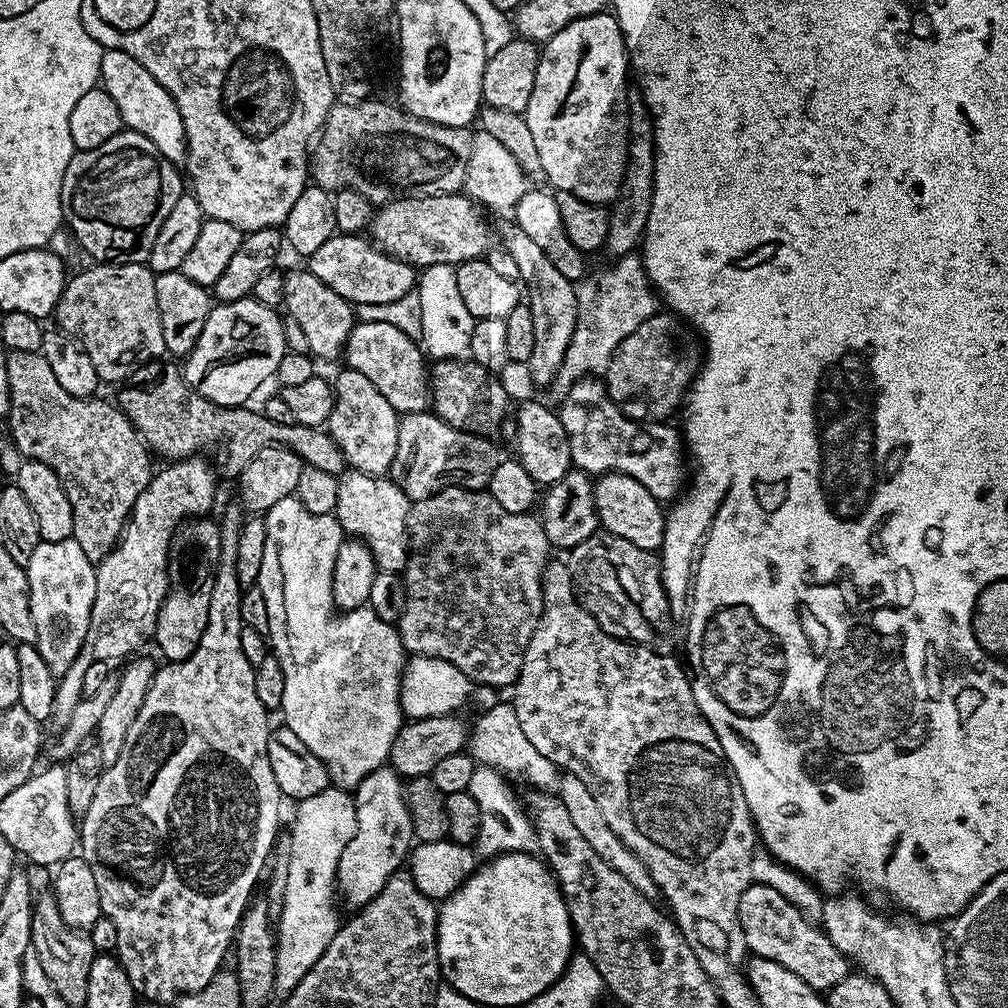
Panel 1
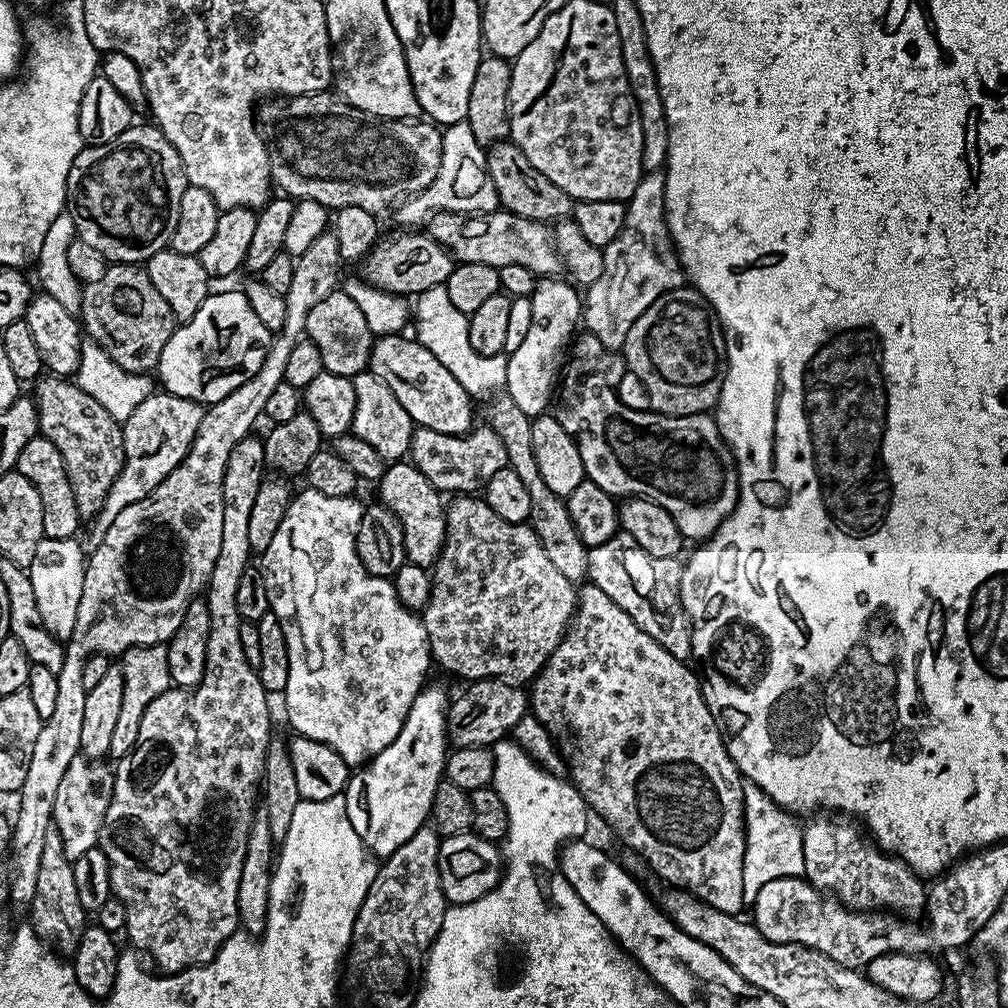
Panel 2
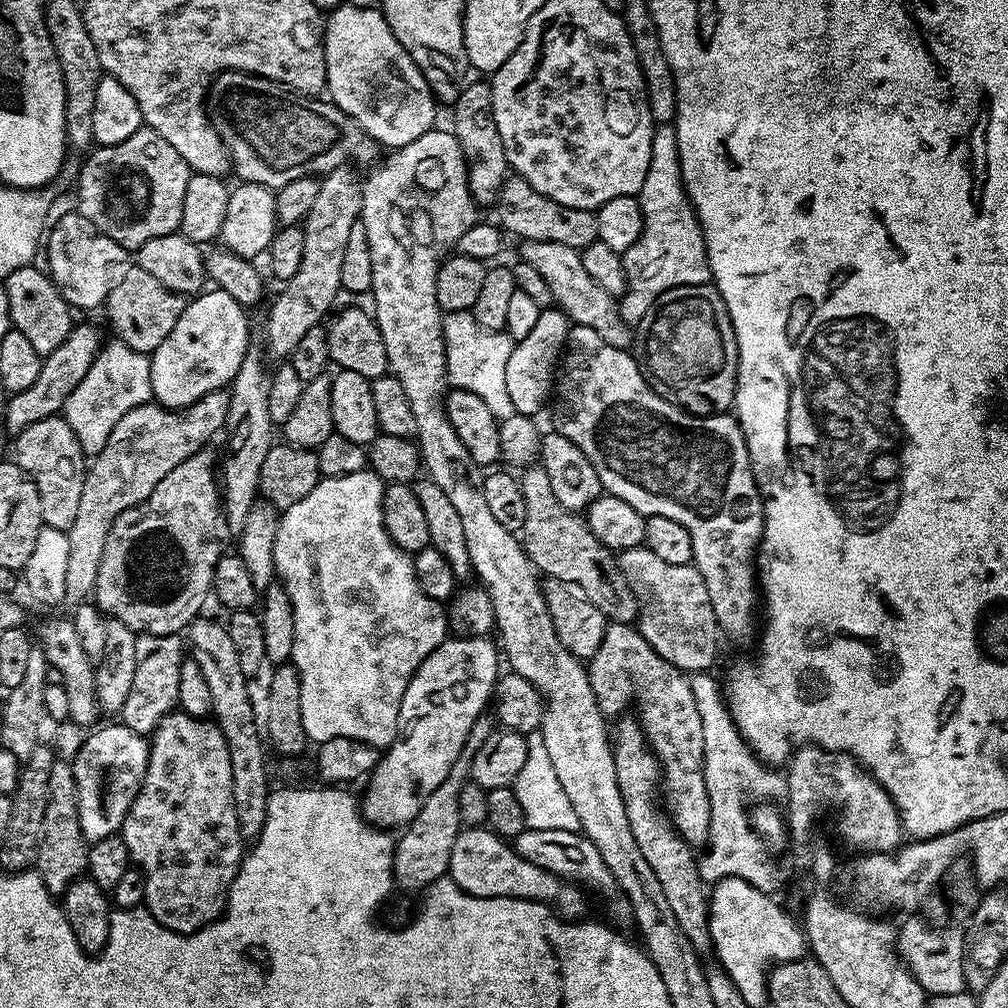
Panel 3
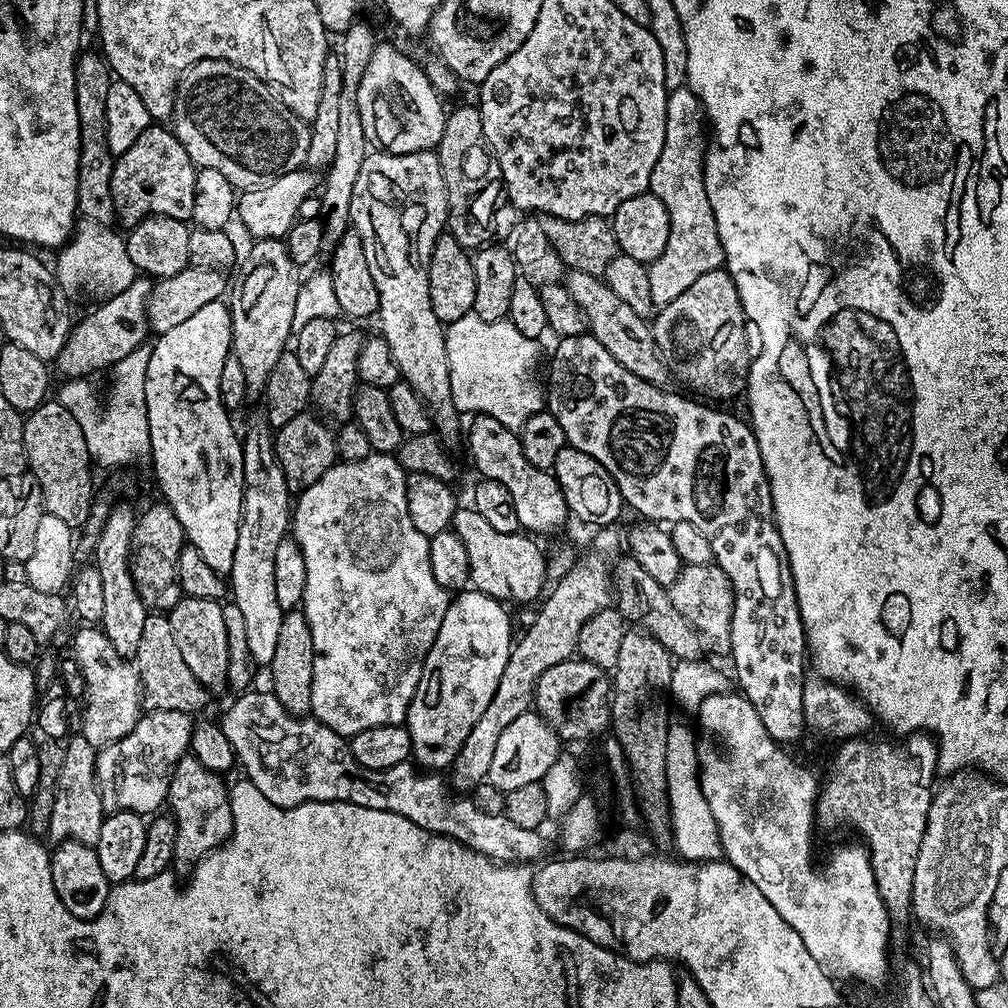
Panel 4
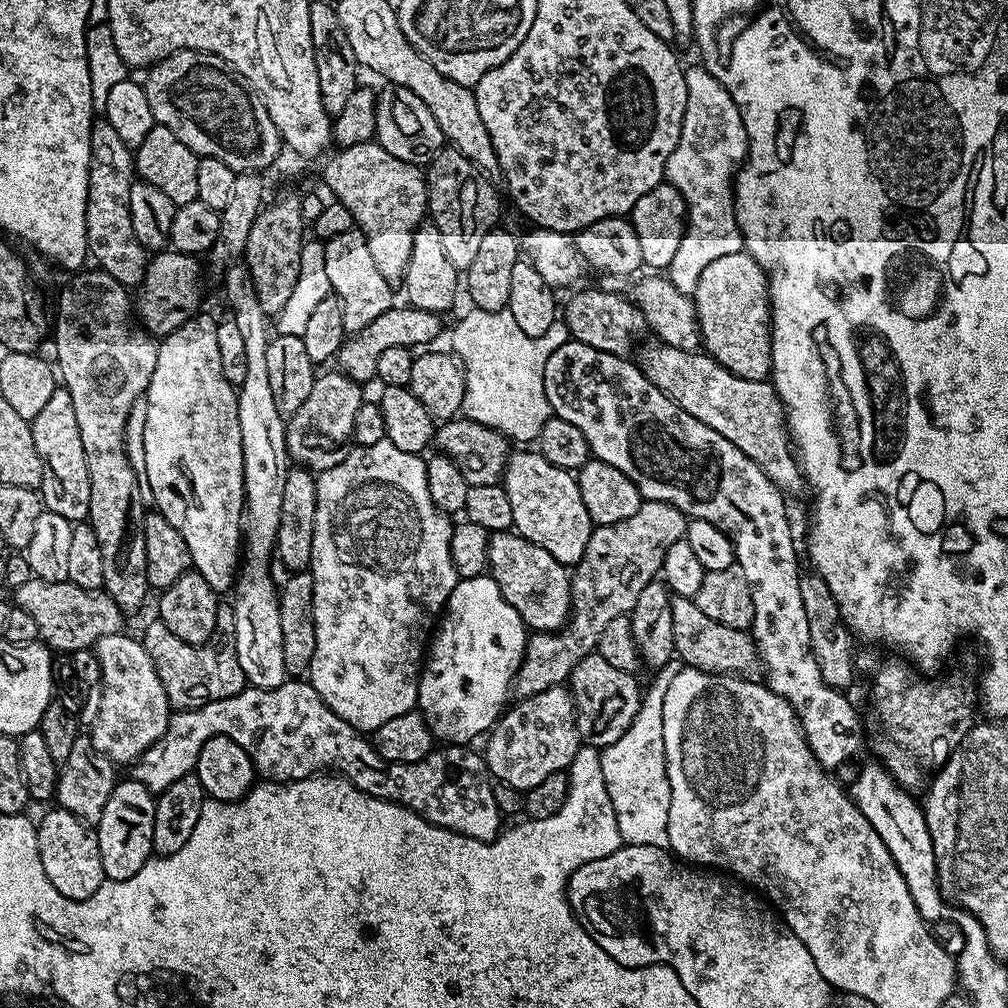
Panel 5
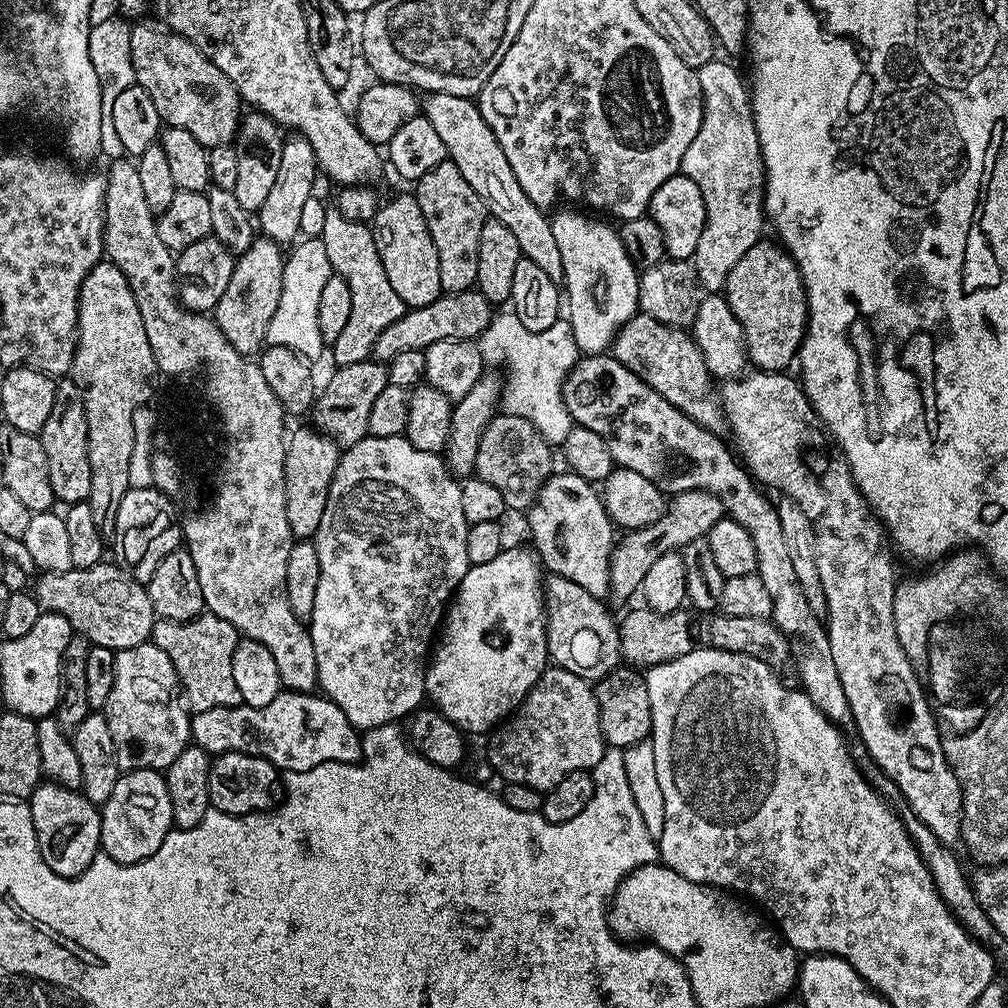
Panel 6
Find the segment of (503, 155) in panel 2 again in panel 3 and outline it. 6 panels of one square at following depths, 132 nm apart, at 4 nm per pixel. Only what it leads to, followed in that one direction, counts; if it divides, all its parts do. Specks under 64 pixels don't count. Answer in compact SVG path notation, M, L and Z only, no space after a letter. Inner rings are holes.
M515 174L509 175L501 186L494 211L500 215L499 227L507 235L509 232L510 235L517 236L517 241L520 242L562 242L562 246L583 250L597 239L595 215L579 208L564 208L558 202L548 200L542 194L538 194L538 190L529 186L521 176Z

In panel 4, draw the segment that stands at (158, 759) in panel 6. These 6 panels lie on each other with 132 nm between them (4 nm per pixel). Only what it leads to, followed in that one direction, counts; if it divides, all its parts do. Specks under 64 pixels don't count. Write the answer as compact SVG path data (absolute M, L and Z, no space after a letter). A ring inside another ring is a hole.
M80 626L73 634L70 656L78 662L84 679L84 721L79 731L86 742L99 750L126 738L142 715L142 689L135 663L120 656L114 646L110 646L110 638L96 626Z

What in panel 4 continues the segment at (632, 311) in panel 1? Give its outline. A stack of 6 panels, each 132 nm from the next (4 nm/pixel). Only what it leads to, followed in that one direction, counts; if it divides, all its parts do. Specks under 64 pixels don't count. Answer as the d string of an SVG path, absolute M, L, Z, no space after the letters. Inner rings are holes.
M687 86L669 92L666 102L666 138L648 183L658 202L662 202L670 214L670 238L666 238L666 250L658 254L653 264L647 265L650 296L656 306L674 302L674 298L678 298L682 290L690 290L690 286L694 286L702 274L725 267L714 210L710 210L710 198L706 198L705 151L706 117L700 99Z

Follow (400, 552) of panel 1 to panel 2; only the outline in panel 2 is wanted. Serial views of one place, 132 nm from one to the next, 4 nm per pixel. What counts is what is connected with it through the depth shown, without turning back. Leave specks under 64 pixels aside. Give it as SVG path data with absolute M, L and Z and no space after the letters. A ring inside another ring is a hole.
M411 462L389 463L378 482L378 488L379 503L386 505L400 519L408 555L407 563L431 569L440 556L440 548L444 544L444 531L448 528L444 517L446 504L445 501L440 501L440 489L435 488L426 478L426 474L419 472Z

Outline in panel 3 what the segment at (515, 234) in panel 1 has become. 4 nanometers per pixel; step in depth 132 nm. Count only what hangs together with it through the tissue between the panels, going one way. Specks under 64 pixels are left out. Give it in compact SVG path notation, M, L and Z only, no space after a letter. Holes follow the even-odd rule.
M553 306L540 311L538 323L530 329L530 334L526 334L526 338L513 343L510 362L506 362L506 390L510 393L512 411L515 415L536 418L543 408L545 411L554 392L558 365L568 343L569 327L568 317Z

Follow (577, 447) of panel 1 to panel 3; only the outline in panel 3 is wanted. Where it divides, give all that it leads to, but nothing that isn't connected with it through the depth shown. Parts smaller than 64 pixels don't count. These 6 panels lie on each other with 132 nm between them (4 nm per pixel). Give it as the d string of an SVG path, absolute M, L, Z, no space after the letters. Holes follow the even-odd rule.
M572 324L568 329L568 343L558 365L558 375L554 381L554 399L550 404L550 412L551 408L551 427L555 431L561 432L566 438L570 438L570 442L574 442L574 446L578 446L578 450L582 450L582 454L586 454L586 458L590 458L600 479L601 489L607 495L622 498L622 502L630 502L630 506L634 506L634 510L638 510L646 518L649 516L674 518L674 522L678 522L678 526L686 526L692 543L692 564L704 575L706 590L710 590L710 606L714 606L716 622L721 633L727 639L729 636L730 639L737 640L740 644L750 643L752 635L754 635L754 640L758 632L757 625L756 628L752 625L755 620L756 623L758 620L758 568L754 563L754 557L757 555L760 539L764 533L764 500L760 497L760 488L756 485L756 479L752 473L748 447L740 429L740 421L736 419L735 415L694 416L692 413L684 411L683 408L666 402L666 398L662 398L646 382L640 365L631 351L610 346L610 342L602 342L602 338L598 338L598 334L594 334L594 330L590 330L590 326L581 324Z

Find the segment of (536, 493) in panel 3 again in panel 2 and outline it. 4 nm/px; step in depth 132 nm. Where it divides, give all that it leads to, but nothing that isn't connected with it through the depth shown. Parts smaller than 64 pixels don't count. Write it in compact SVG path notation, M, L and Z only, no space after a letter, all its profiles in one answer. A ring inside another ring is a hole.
M504 402L501 408L496 408L492 412L490 426L502 438L502 446L506 446L508 455L508 467L515 470L518 478L522 478L522 483L526 485L526 491L530 493L530 514L528 519L533 530L538 534L546 554L550 557L550 562L554 562L554 567L566 574L566 578L573 582L580 582L588 575L588 549L578 538L578 532L574 530L574 524L570 522L567 503L561 497L546 486L542 474L538 471L538 458L534 458L534 434L532 433L532 420L518 406L510 402Z

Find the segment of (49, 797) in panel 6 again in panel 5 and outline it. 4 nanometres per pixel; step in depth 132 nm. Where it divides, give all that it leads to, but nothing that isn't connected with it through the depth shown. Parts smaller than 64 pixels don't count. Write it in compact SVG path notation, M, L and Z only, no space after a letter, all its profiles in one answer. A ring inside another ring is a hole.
M56 806L53 809L36 824L40 865L42 870L46 870L46 878L54 882L54 890L58 890L58 894L71 900L85 900L94 895L106 879L96 829L64 808Z

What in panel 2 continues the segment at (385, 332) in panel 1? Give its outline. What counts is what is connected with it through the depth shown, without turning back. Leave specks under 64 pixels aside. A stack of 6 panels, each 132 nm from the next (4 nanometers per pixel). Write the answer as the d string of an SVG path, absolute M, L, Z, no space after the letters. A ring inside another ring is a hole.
M384 334L373 343L370 371L386 384L397 396L402 409L413 423L422 428L438 430L438 434L462 436L472 431L472 404L474 397L422 346L420 341L404 334Z

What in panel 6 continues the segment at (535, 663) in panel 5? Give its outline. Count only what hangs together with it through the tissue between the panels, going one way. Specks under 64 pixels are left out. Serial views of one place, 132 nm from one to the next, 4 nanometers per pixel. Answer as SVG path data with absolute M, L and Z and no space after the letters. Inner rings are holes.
M690 490L673 495L670 507L658 522L645 528L633 528L619 537L612 549L610 558L610 596L611 599L628 600L640 591L642 578L646 578L646 570L650 570L658 558L667 552L682 550L692 540L707 537L714 522L725 519L724 504L714 494L706 490Z

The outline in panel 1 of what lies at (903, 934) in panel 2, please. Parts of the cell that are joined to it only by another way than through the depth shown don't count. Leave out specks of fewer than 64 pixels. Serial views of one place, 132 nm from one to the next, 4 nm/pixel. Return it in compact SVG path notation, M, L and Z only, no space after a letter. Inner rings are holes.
M751 883L740 899L740 921L752 956L773 960L817 990L829 990L850 974L850 961L830 942L823 927L806 922L798 909L770 886Z

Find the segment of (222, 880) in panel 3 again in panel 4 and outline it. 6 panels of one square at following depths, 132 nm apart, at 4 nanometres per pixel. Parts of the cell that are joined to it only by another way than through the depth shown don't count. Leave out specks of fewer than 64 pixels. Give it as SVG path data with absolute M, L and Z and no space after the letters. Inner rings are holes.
M185 754L176 764L176 772L172 776L172 781L168 787L167 807L170 809L170 815L176 822L176 854L175 863L188 864L187 866L195 866L203 856L209 856L214 849L223 846L232 835L232 811L230 810L230 802L228 801L229 789L224 788L224 784L219 775L210 770L206 770L206 766L202 766L202 762L198 762L195 756Z

